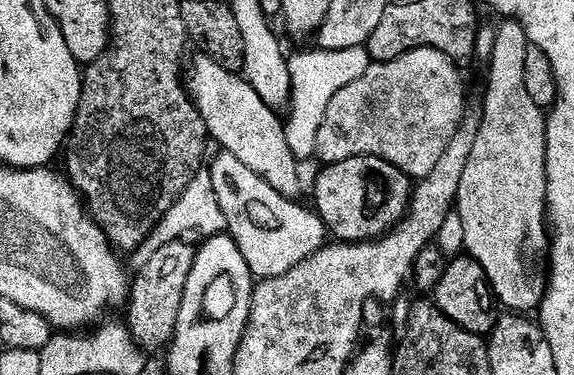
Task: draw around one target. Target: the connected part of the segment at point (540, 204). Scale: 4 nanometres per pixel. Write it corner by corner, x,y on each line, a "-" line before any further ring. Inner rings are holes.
508,18
503,21
504,25
497,27
496,37
494,38
494,50
491,60
487,61
488,68
488,89
482,93
484,101
484,117
482,118
482,126
478,130
478,142
474,142
474,150
470,150
470,158
466,162
466,170
462,174
462,186
458,186
458,194
456,195
457,212
460,212
462,218
463,233
465,234
465,244
463,251
474,257
482,266
482,270
486,270
488,281
492,284
492,291
495,299
501,305
505,304
505,309
511,310
516,314
532,314
539,309
542,299
541,293
536,292
536,284
532,280
528,280
528,276
524,273
524,243
527,242
528,236
532,236
535,232
545,231
546,213
548,210
548,179
546,178
546,130
548,129
548,121
546,119
545,109
539,108
534,102
534,98
530,98
530,93
526,91
526,50
529,48
528,35
523,26
515,20

